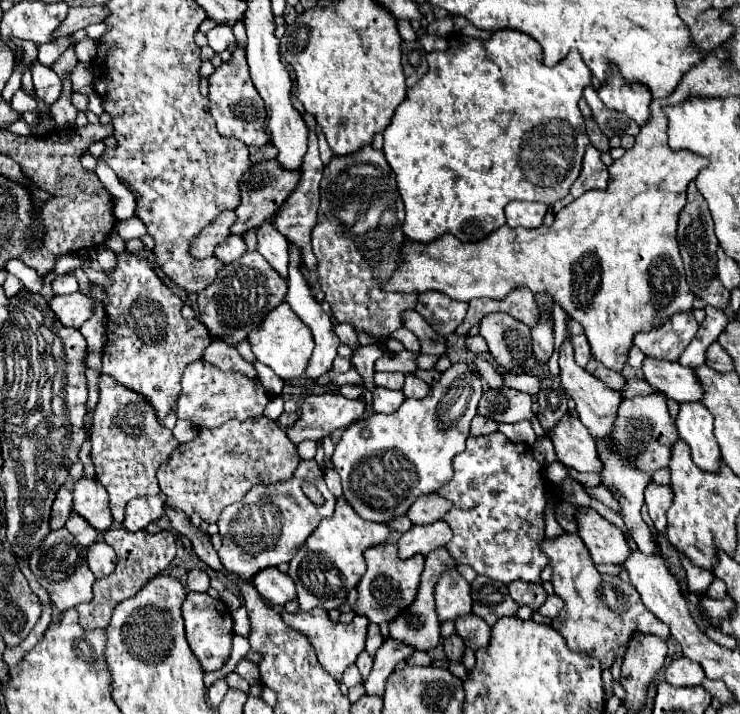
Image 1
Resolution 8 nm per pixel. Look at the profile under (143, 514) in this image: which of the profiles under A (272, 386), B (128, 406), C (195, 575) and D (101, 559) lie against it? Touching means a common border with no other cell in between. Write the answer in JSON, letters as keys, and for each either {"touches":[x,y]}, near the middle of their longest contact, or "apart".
{"A":"apart","B":{"touches":[132,499]},"C":"apart","D":"apart"}

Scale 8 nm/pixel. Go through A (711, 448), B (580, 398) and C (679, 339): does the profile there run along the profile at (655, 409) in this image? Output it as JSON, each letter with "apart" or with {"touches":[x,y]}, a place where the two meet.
{"A":{"touches":[676,429]},"B":{"touches":[615,419]},"C":"apart"}

